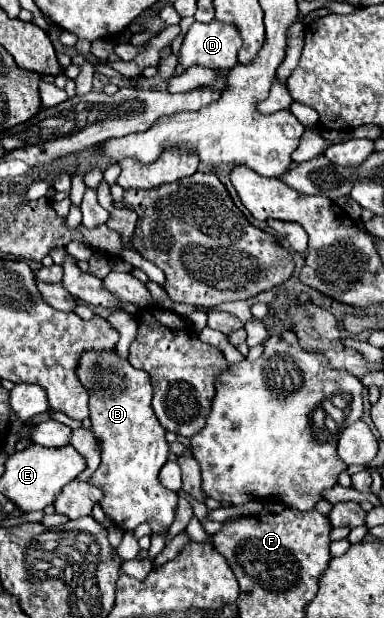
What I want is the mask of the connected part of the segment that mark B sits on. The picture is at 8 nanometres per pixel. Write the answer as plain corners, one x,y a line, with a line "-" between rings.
87,350
77,364
77,378
89,394
91,432
101,452
101,464
89,482
103,490
101,508
121,530
149,522
153,532
167,532
175,520
177,494
159,482
159,470
169,458
165,430
151,408
153,386
145,370
133,368
117,350

